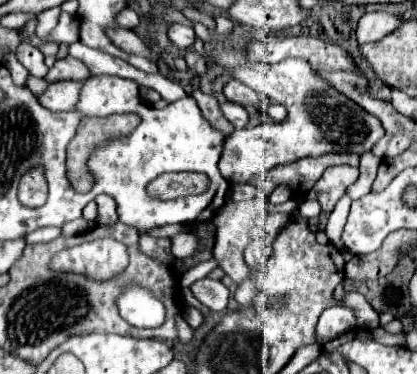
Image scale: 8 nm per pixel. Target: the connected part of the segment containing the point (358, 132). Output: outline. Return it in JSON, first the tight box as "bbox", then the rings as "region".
{"bbox":[212,48,384,184],"region":[[[214,48],[212,56],[218,66],[230,72],[232,78],[238,78],[264,96],[274,98],[288,110],[288,118],[280,124],[260,124],[256,128],[236,130],[226,138],[220,172],[232,184],[248,182],[256,174],[304,156],[320,156],[326,152],[362,154],[384,136],[382,124],[376,116],[358,108],[356,102],[342,96],[328,82],[318,80],[310,64],[302,58],[286,58],[280,64],[252,64],[246,52],[234,48]]]}

